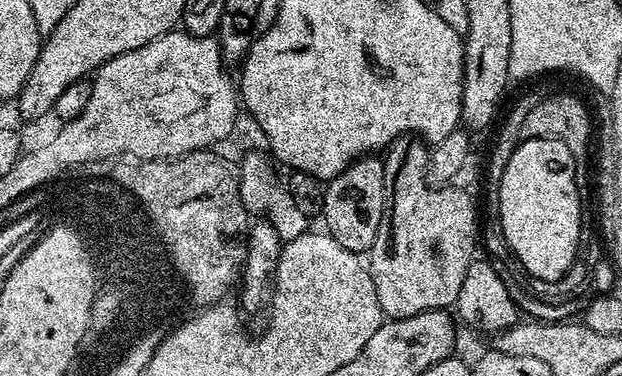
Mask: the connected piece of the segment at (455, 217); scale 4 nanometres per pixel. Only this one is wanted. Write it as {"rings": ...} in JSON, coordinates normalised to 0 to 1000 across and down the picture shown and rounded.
{"rings":[[[632,463],[624,564],[592,676],[605,795],[627,848],[696,822],[722,824],[735,803],[746,731],[765,689],[768,556],[760,529],[743,503],[693,497],[678,471]]]}

